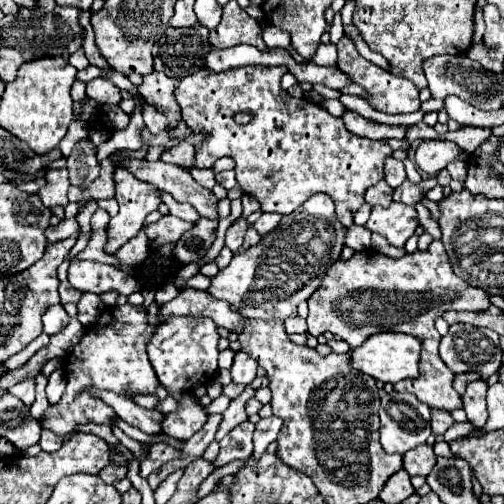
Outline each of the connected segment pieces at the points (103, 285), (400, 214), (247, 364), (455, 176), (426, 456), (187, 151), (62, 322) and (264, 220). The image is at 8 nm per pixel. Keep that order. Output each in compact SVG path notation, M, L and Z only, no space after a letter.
M70 262L68 282L80 292L118 292L130 296L140 288L136 276L122 272L118 266L100 262Z
M392 202L388 208L374 206L370 220L366 222L366 228L370 232L384 236L396 248L402 248L418 226L420 224L418 224L416 208L400 202Z
M236 352L234 356L234 364L232 364L232 382L236 384L250 384L256 378L256 360L250 358L244 352Z
M451 162L446 167L452 180L458 180L458 182L464 182L466 180L466 162Z
M422 444L422 446L416 446L414 450L406 452L402 458L404 458L404 470L410 476L426 476L434 466L436 454L434 454L432 446Z
M180 142L176 146L172 146L170 150L166 150L162 154L162 160L164 162L172 162L172 164L178 164L178 166L184 166L186 162L190 162L190 154L194 154L194 146L190 142Z
M54 304L54 306L50 306L46 310L46 314L44 314L42 320L44 320L44 332L52 336L52 334L60 332L68 324L70 316L66 314L66 310L64 310L62 304Z
M262 214L262 216L256 220L254 228L256 228L256 232L258 232L260 236L266 236L268 232L272 232L272 230L278 226L280 218L282 218L280 214Z

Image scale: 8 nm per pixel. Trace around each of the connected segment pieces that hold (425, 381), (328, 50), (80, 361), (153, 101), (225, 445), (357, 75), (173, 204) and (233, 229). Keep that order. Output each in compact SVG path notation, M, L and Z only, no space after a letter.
M434 240L428 250L406 254L404 258L386 258L374 248L356 252L350 260L338 260L328 272L322 286L310 296L308 332L320 336L332 332L346 340L352 348L360 346L368 334L404 332L414 334L422 342L424 360L420 360L420 376L406 378L394 384L396 392L412 392L430 408L452 412L462 406L458 392L452 388L454 374L438 354L440 334L434 328L438 316L446 310L486 310L490 296L482 288L474 288L454 274L440 240Z
M320 44L312 62L320 64L320 66L336 66L336 46L334 44Z
M110 306L104 308L98 322L86 330L78 346L66 356L64 370L68 378L66 392L58 404L50 404L46 414L40 418L42 428L54 432L56 436L66 436L76 430L80 424L116 424L114 410L102 402L100 398L92 396L92 390L108 390L118 396L154 396L160 388L160 380L148 360L146 344L154 334L154 326L148 324L146 312L140 306Z
M156 70L152 74L142 76L142 84L138 86L138 92L144 102L168 116L168 128L172 128L180 118L180 106L176 104L174 88L174 80L168 78L164 72Z
M242 422L220 440L220 454L214 462L216 469L236 458L248 458L252 454L252 430L255 430L255 424Z
M342 38L338 44L338 68L346 74L350 74L352 82L364 86L370 92L370 104L372 108L386 112L386 114L408 114L408 112L416 112L420 108L420 100L418 100L418 88L404 78L398 78L382 68L378 68L376 64L368 62L366 58L362 58L354 46L354 42L350 38Z
M162 192L162 202L170 208L170 214L174 214L174 216L178 216L178 218L182 218L182 220L198 222L198 218L200 218L200 214L196 212L194 206L190 206L190 204L180 204L180 202L176 202L176 200L174 200L170 194L166 194L166 192Z
M238 218L228 230L226 230L226 248L230 248L234 254L240 250L242 242L244 242L244 234L248 230L248 222L246 218Z

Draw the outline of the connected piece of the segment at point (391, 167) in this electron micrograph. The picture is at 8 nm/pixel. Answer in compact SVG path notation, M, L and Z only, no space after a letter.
M388 156L384 160L384 174L386 174L386 182L396 188L406 180L406 172L404 172L404 164L392 156Z

